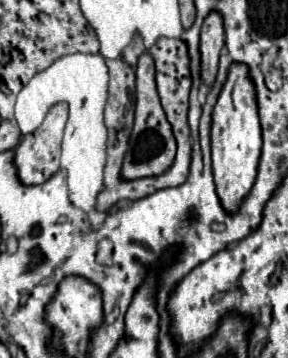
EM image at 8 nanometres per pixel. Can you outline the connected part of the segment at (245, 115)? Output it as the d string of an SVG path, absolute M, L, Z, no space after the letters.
M232 64L228 72L228 80L220 92L212 114L212 170L216 182L216 194L222 202L222 208L230 214L238 212L242 198L250 192L258 158L262 150L262 132L256 108L256 92L254 84L248 78L248 68L244 64Z

